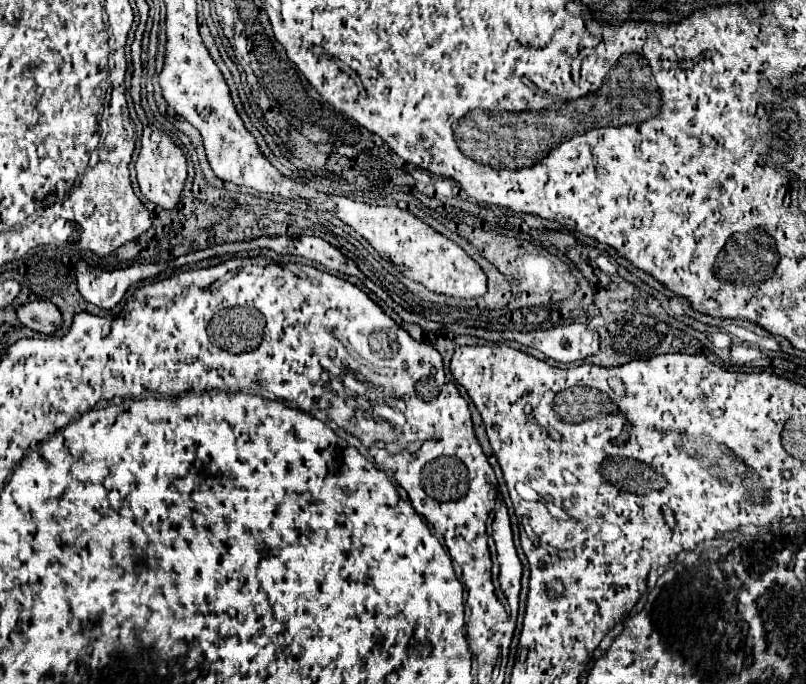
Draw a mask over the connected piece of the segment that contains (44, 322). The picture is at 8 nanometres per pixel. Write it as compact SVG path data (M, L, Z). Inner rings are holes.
M36 300L36 302L20 306L18 318L26 328L46 334L46 336L52 334L52 328L62 326L62 314L60 314L58 306L54 306L52 302L46 302L46 300Z

